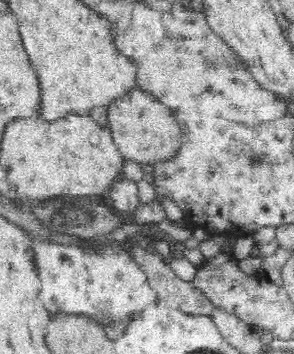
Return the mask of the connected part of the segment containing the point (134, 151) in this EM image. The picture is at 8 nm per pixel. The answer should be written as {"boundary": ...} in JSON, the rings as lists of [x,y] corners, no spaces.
{"boundary":[[[137,87],[120,96],[114,96],[108,102],[107,126],[120,152],[126,159],[136,163],[150,163],[160,158],[168,158],[180,146],[180,127],[170,109],[156,97]]]}

